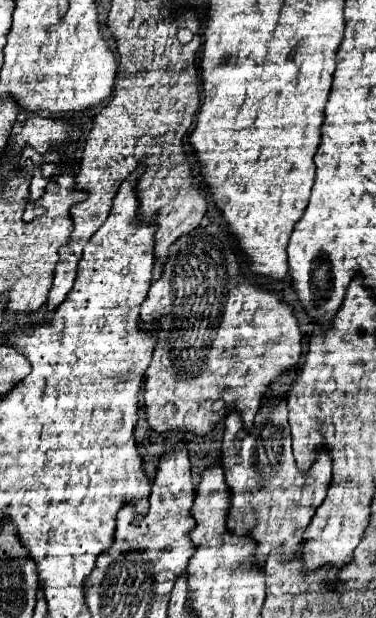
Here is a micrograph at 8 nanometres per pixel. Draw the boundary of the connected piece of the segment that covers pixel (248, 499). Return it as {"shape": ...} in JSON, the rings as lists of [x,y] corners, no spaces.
{"shape":[[[265,398],[259,414],[255,416],[253,430],[241,426],[239,412],[227,416],[223,438],[223,466],[233,500],[227,520],[229,530],[233,530],[235,534],[249,532],[257,540],[259,564],[265,564],[267,554],[277,546],[283,546],[285,560],[293,558],[299,542],[303,540],[303,532],[315,516],[315,510],[323,502],[331,482],[329,450],[317,450],[315,464],[307,472],[301,472],[291,452],[287,398]]]}

